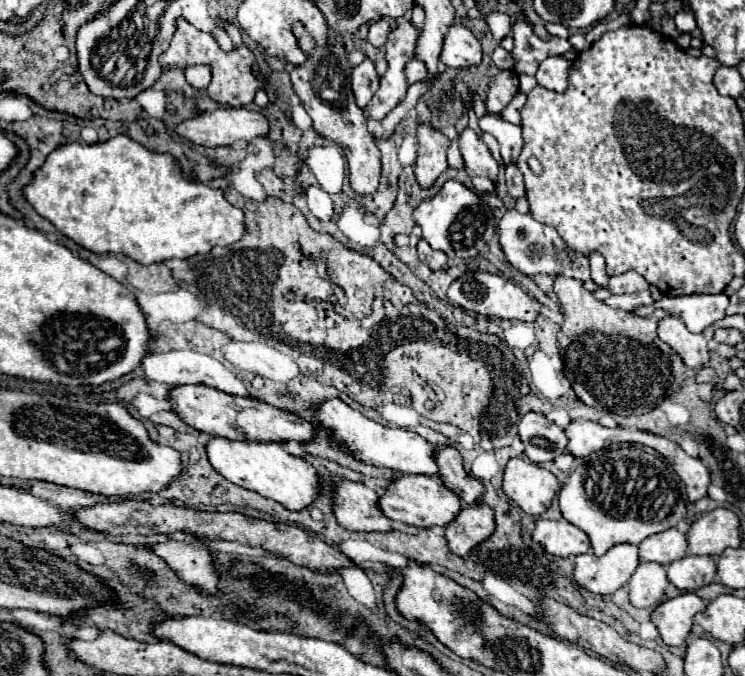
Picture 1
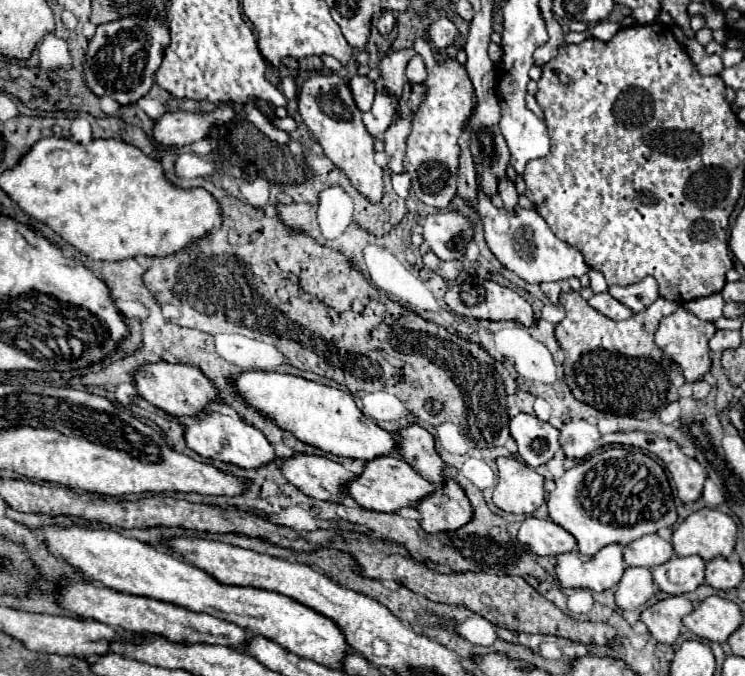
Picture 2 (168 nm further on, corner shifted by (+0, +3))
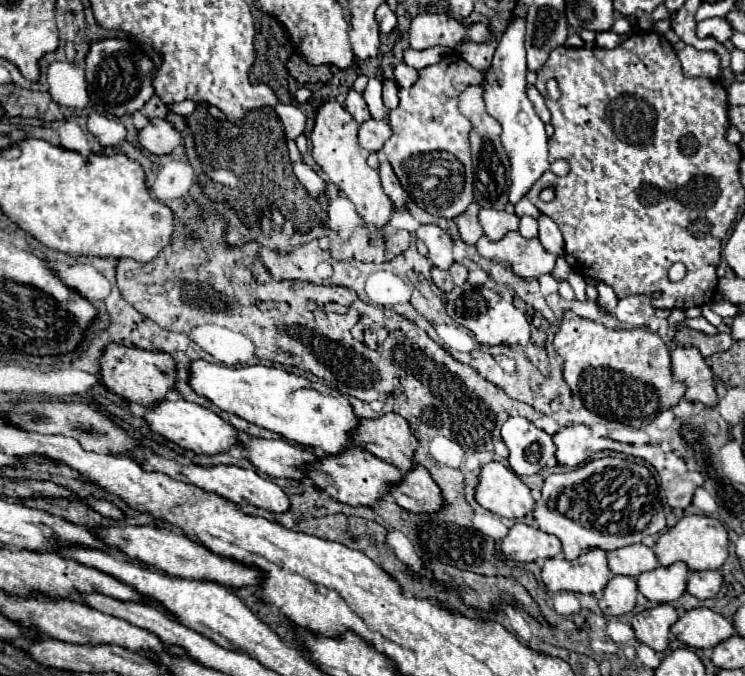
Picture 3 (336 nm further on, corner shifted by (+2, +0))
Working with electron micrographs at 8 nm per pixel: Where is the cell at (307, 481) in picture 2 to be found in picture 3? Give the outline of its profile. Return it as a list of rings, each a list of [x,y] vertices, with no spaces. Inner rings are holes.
[[[247,436],[239,440],[241,448],[247,452],[247,460],[259,470],[273,478],[305,478],[303,466],[315,456],[309,450],[297,448],[285,440],[267,440],[257,436]]]

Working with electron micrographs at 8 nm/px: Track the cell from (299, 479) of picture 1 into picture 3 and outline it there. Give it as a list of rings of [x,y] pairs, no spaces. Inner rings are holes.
[[[163,398],[161,402],[147,408],[143,414],[145,424],[151,428],[151,432],[179,444],[185,450],[193,450],[195,454],[219,454],[233,446],[239,446],[237,430],[219,418],[213,410],[207,410],[195,402],[187,402],[183,398]]]

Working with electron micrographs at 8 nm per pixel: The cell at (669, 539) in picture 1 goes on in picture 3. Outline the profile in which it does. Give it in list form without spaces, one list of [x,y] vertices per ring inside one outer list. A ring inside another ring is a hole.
[[[633,544],[607,552],[607,566],[613,574],[637,578],[643,572],[655,570],[659,562],[651,548],[647,548],[645,544]]]

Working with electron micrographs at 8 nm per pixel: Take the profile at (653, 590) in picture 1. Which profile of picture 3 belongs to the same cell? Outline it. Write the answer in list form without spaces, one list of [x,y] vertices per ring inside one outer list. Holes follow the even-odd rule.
[[[613,576],[603,594],[599,596],[599,608],[603,616],[621,616],[635,608],[637,584],[631,576]]]

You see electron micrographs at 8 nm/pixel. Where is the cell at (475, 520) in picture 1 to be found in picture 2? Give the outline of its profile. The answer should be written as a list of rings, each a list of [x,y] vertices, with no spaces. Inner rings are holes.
[[[447,479],[443,489],[437,489],[431,497],[417,505],[423,515],[421,525],[427,533],[437,535],[443,531],[457,531],[473,519],[473,507],[467,493],[453,481]]]

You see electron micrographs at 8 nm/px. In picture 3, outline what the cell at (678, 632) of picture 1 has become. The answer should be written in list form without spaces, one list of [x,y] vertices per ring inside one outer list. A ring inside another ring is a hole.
[[[659,604],[633,616],[631,628],[635,638],[655,652],[663,652],[669,646],[669,628],[677,622],[677,610],[671,604]]]

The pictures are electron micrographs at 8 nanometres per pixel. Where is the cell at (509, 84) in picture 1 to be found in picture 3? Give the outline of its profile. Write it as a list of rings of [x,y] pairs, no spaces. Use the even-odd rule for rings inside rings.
[[[473,202],[467,208],[467,212],[463,212],[461,216],[455,218],[455,224],[459,228],[459,236],[467,244],[475,244],[479,240],[479,234],[481,234],[481,224],[479,224],[477,212],[479,212],[479,206],[477,206],[477,202]]]

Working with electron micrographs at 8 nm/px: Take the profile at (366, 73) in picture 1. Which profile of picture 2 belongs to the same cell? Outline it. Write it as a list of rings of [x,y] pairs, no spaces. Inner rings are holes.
[[[355,75],[351,81],[349,81],[349,87],[353,91],[353,97],[355,97],[355,103],[361,111],[369,111],[371,109],[371,103],[373,103],[373,97],[375,97],[375,83],[369,79],[369,77],[361,77],[361,75]]]

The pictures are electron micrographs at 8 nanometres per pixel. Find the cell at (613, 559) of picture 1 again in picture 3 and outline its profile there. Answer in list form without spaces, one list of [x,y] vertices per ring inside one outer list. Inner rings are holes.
[[[599,548],[589,550],[577,560],[565,560],[561,556],[545,560],[541,568],[541,580],[551,592],[575,592],[599,596],[611,578],[605,552]]]

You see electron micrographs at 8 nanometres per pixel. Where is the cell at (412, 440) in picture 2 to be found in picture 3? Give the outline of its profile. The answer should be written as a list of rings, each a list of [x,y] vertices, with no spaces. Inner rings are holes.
[[[381,414],[379,418],[359,418],[359,426],[351,432],[355,446],[371,452],[373,456],[397,466],[401,472],[413,468],[413,452],[417,438],[413,436],[407,420],[399,414]]]

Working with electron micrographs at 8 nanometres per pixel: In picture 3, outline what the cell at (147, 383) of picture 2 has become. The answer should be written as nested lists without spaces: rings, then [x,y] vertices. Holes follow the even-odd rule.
[[[107,344],[97,364],[99,380],[107,390],[115,392],[123,400],[137,402],[141,406],[153,406],[161,402],[175,382],[175,360],[165,352],[147,352],[141,348],[129,348],[121,344]]]

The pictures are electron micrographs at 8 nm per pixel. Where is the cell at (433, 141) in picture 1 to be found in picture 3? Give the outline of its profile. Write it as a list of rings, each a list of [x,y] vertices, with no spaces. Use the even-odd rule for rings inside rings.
[[[447,52],[439,64],[419,70],[419,82],[399,92],[399,100],[401,100],[399,108],[391,110],[389,114],[389,126],[393,130],[393,136],[385,142],[383,152],[387,154],[387,160],[393,166],[393,172],[397,174],[401,186],[409,192],[413,202],[433,216],[453,220],[459,214],[463,214],[467,206],[475,200],[473,198],[473,166],[471,166],[471,150],[469,150],[471,122],[459,112],[457,106],[459,106],[459,94],[467,86],[477,86],[481,82],[483,82],[483,72],[467,64],[459,52]],[[439,150],[445,150],[453,156],[423,156],[423,154],[439,152]]]

